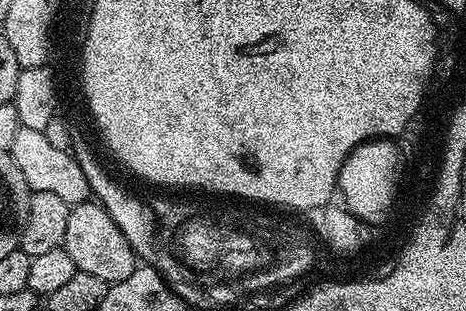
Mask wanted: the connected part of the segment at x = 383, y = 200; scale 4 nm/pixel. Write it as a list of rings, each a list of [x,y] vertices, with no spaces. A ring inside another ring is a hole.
[[[371,139],[350,151],[342,162],[341,172],[338,173],[339,195],[342,194],[347,210],[363,223],[385,221],[394,201],[394,192],[402,184],[402,176],[407,171],[408,166],[401,162],[393,142],[389,139]]]

